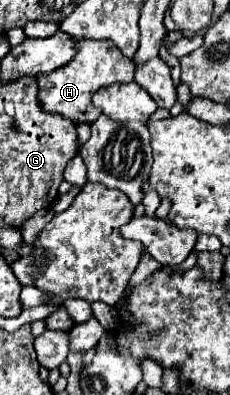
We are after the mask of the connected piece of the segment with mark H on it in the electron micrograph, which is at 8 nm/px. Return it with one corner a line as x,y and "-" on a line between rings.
84,39
78,41
78,51
68,65
56,69
54,73
48,73
46,77
36,77
38,101
46,113
70,119
74,125
94,123
100,115
100,109
94,107
92,95
102,87
108,87
112,83
130,83
132,79
134,79
132,59
124,57
112,41

